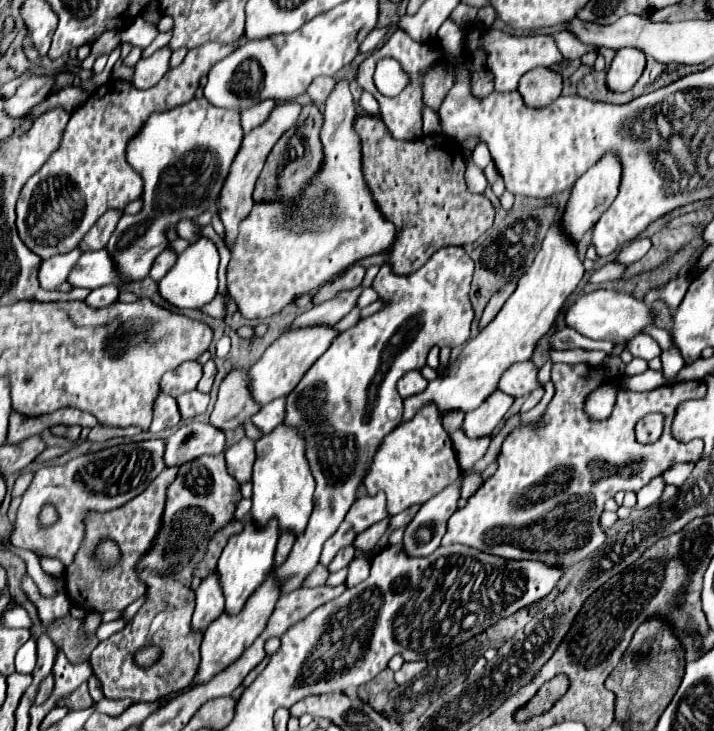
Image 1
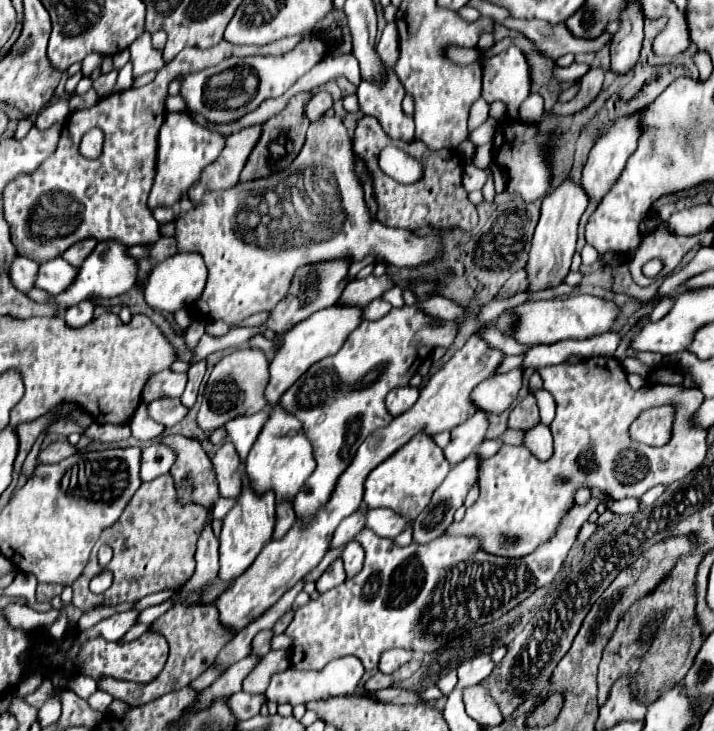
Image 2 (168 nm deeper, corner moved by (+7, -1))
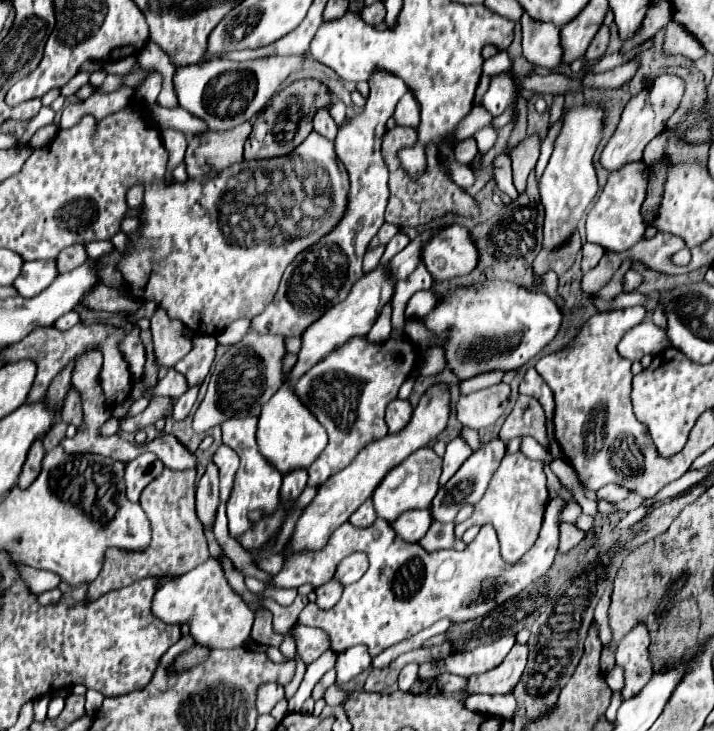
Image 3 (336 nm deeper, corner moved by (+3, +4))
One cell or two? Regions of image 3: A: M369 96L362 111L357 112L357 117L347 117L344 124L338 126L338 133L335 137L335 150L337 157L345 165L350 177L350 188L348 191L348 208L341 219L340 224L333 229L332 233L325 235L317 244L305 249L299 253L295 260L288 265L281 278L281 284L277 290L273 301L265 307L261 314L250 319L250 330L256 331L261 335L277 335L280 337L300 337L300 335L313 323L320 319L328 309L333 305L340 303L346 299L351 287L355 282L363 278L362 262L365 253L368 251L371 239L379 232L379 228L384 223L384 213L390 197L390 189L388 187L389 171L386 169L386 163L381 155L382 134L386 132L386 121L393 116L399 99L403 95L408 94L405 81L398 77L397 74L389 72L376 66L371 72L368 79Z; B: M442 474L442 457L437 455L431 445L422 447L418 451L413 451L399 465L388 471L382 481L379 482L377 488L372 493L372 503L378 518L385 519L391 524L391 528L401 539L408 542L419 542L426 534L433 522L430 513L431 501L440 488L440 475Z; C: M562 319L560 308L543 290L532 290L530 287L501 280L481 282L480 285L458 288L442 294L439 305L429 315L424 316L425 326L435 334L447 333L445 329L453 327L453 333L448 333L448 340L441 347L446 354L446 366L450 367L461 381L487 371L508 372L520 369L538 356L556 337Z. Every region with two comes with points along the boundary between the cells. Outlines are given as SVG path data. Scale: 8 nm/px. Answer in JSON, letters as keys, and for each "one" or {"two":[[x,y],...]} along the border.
{"A":"one","B":{"two":[[429,509],[404,510],[390,523]]},"C":"one"}

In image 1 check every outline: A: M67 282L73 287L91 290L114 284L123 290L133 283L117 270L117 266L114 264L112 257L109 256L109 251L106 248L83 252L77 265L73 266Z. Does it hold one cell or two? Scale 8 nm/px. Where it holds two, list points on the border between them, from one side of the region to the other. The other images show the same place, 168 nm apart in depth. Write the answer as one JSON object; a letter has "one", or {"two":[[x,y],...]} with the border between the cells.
{"A":"one"}

